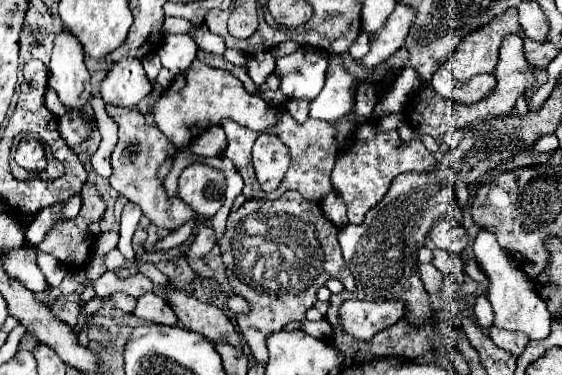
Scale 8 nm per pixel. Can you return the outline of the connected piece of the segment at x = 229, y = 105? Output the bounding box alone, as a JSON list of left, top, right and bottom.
[153,59,279,149]

